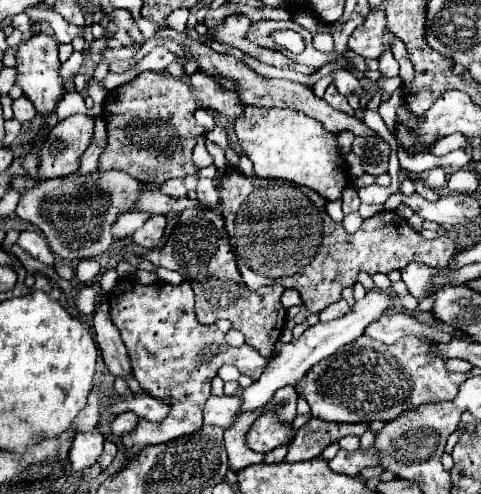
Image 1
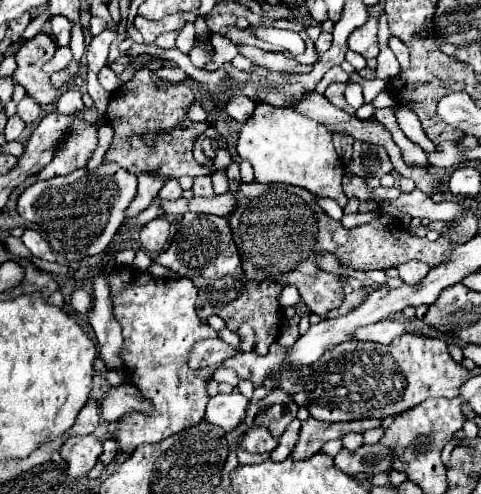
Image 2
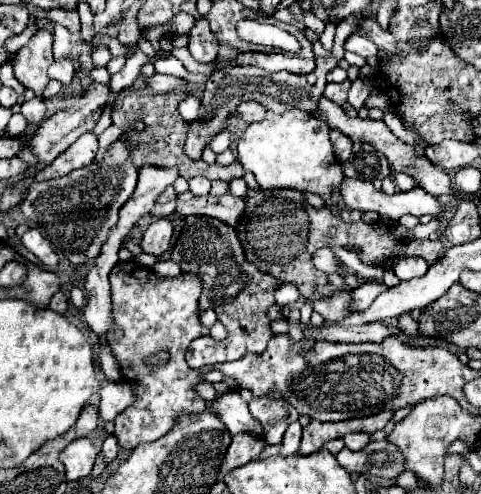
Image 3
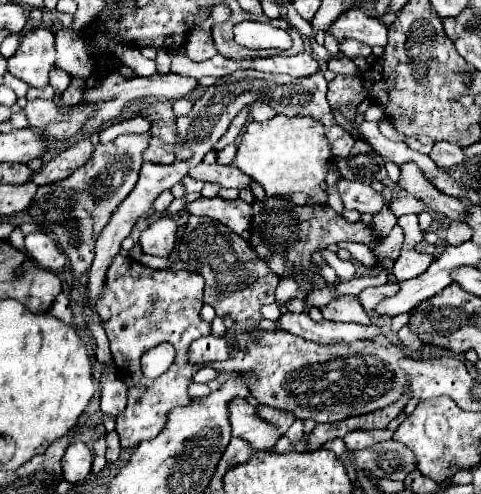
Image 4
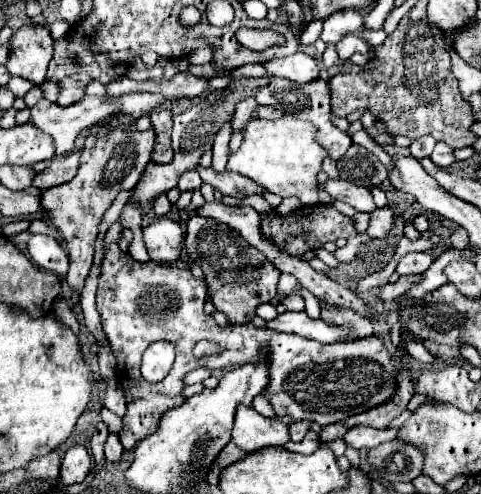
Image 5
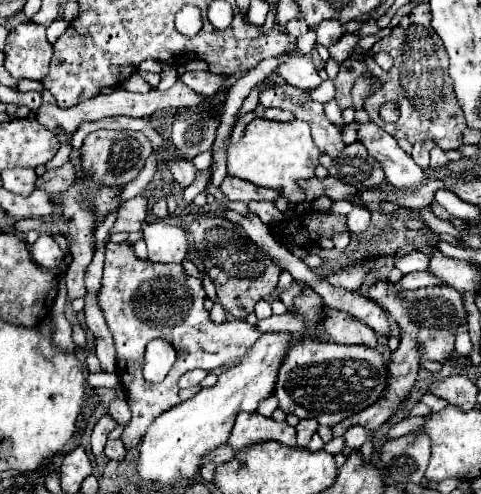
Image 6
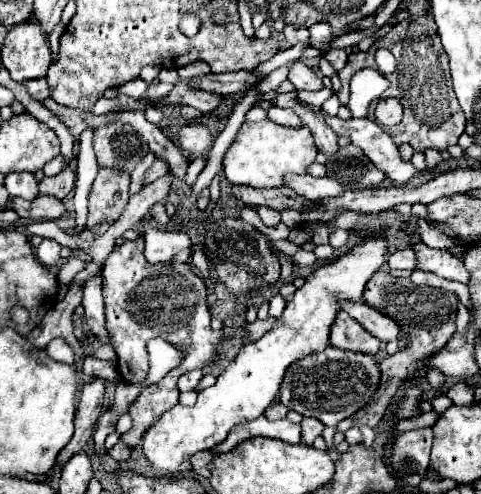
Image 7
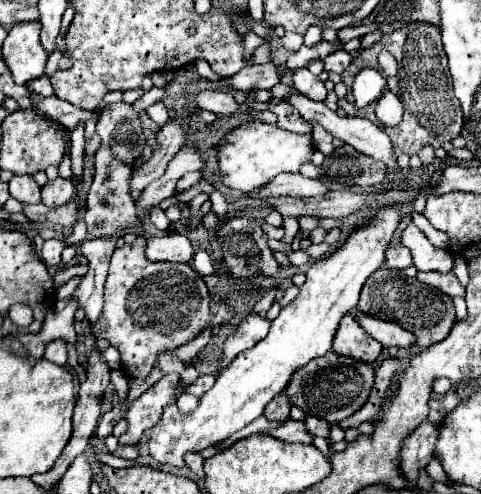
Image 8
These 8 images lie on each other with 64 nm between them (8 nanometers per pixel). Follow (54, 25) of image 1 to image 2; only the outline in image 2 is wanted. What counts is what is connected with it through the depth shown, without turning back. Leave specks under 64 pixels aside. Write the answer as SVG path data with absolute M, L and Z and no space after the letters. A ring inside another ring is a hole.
M50 16L50 30L58 46L68 46L72 36L72 22L64 16Z

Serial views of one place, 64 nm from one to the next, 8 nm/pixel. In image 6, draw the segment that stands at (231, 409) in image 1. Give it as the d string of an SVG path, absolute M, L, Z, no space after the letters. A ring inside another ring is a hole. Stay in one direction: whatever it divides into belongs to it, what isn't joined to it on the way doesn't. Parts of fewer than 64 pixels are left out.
M240 412L226 444L230 444L234 450L244 450L252 444L268 442L268 440L274 440L286 446L296 446L296 430L286 422L276 422L258 412L254 414Z

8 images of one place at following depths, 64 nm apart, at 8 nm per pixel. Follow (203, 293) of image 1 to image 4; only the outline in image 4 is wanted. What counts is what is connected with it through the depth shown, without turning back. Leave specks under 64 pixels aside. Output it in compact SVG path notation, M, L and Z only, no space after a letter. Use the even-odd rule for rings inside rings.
M190 216L184 234L178 242L178 258L182 262L190 262L196 268L196 272L206 278L204 304L210 304L226 326L224 338L194 340L188 352L188 360L190 364L196 366L204 366L216 360L228 360L238 348L236 336L240 332L248 332L248 334L262 332L260 308L264 304L274 302L274 290L280 278L254 254L254 250L248 246L248 242L242 236L238 236L228 226L212 218Z

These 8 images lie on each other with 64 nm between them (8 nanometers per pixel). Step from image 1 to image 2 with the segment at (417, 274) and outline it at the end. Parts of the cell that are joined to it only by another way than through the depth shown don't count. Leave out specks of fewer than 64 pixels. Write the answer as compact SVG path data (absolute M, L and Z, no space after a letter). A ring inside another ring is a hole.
M412 260L412 262L400 264L396 270L398 270L400 278L402 278L406 284L418 284L420 280L424 280L424 276L428 274L430 266L428 266L428 264L424 264L424 262Z

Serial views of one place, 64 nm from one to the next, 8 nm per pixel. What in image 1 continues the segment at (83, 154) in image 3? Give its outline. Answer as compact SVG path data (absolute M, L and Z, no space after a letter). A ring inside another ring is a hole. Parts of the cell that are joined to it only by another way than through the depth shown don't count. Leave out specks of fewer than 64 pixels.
M74 114L60 120L42 144L38 164L40 178L62 178L78 168L82 152L88 148L94 134L94 118L88 114Z

